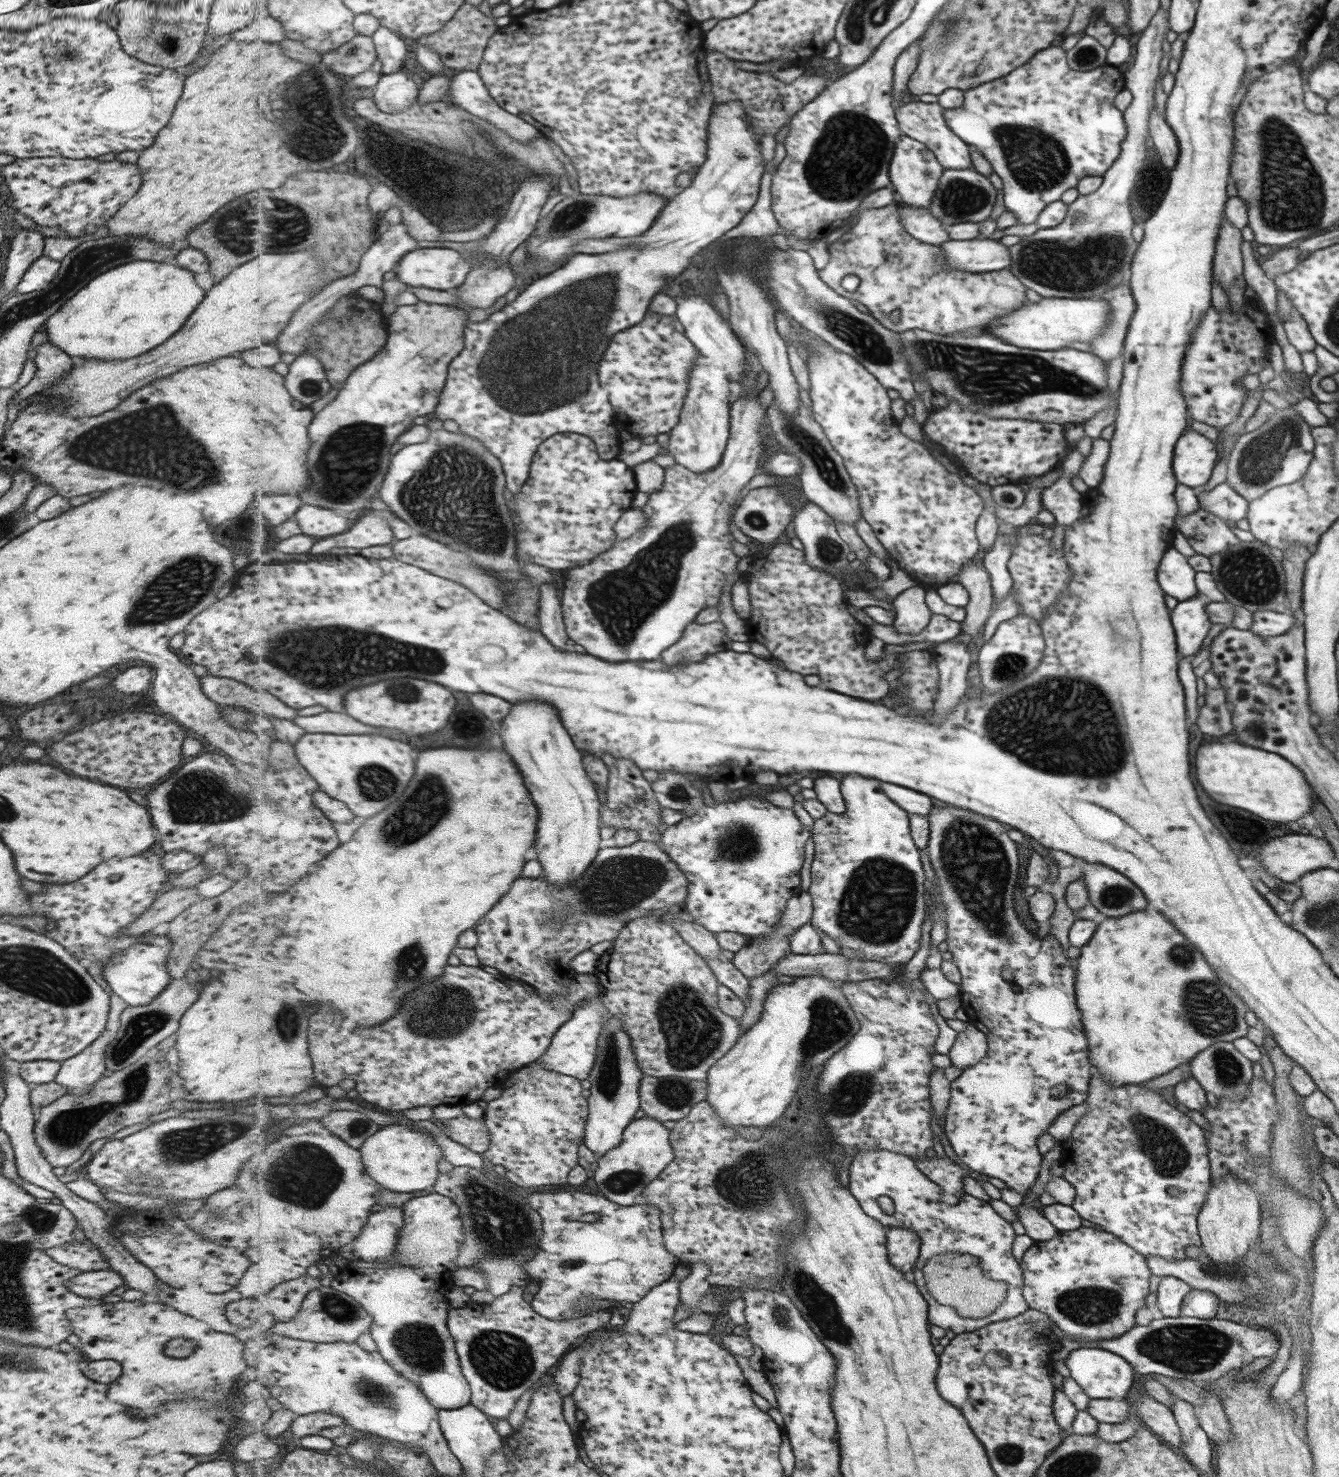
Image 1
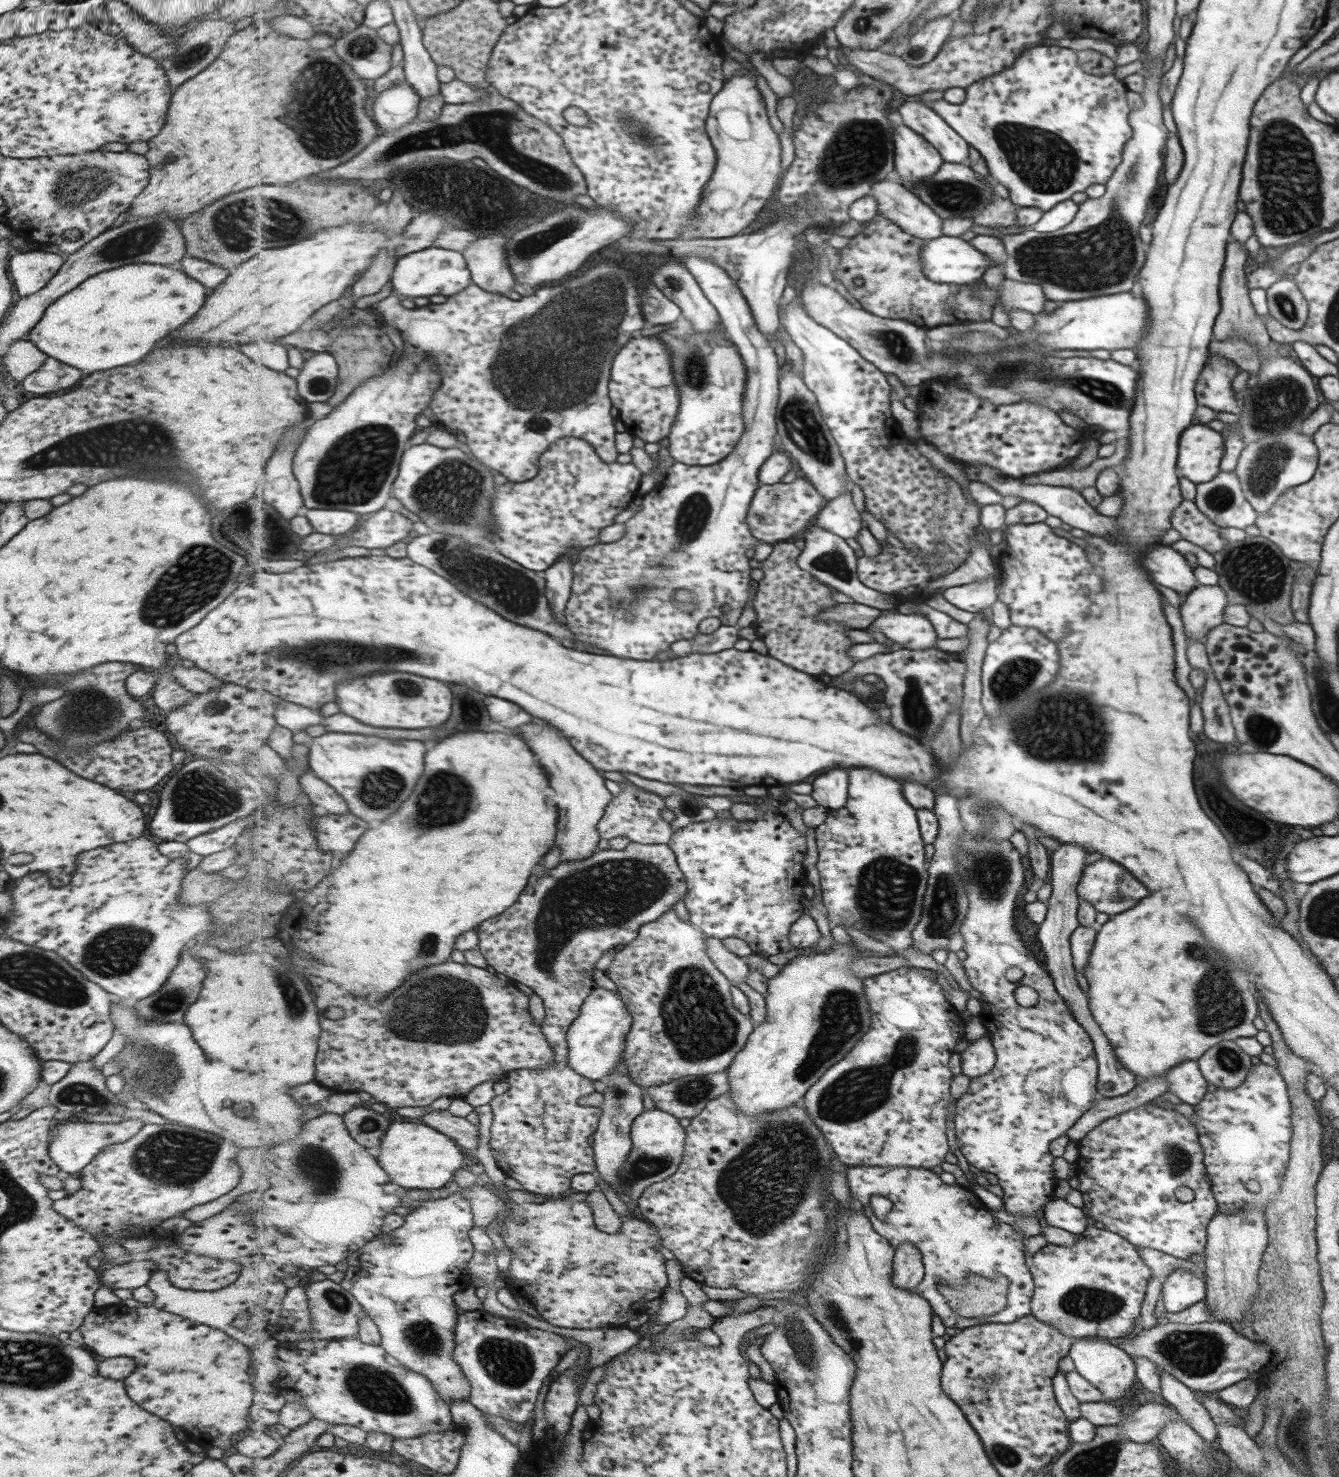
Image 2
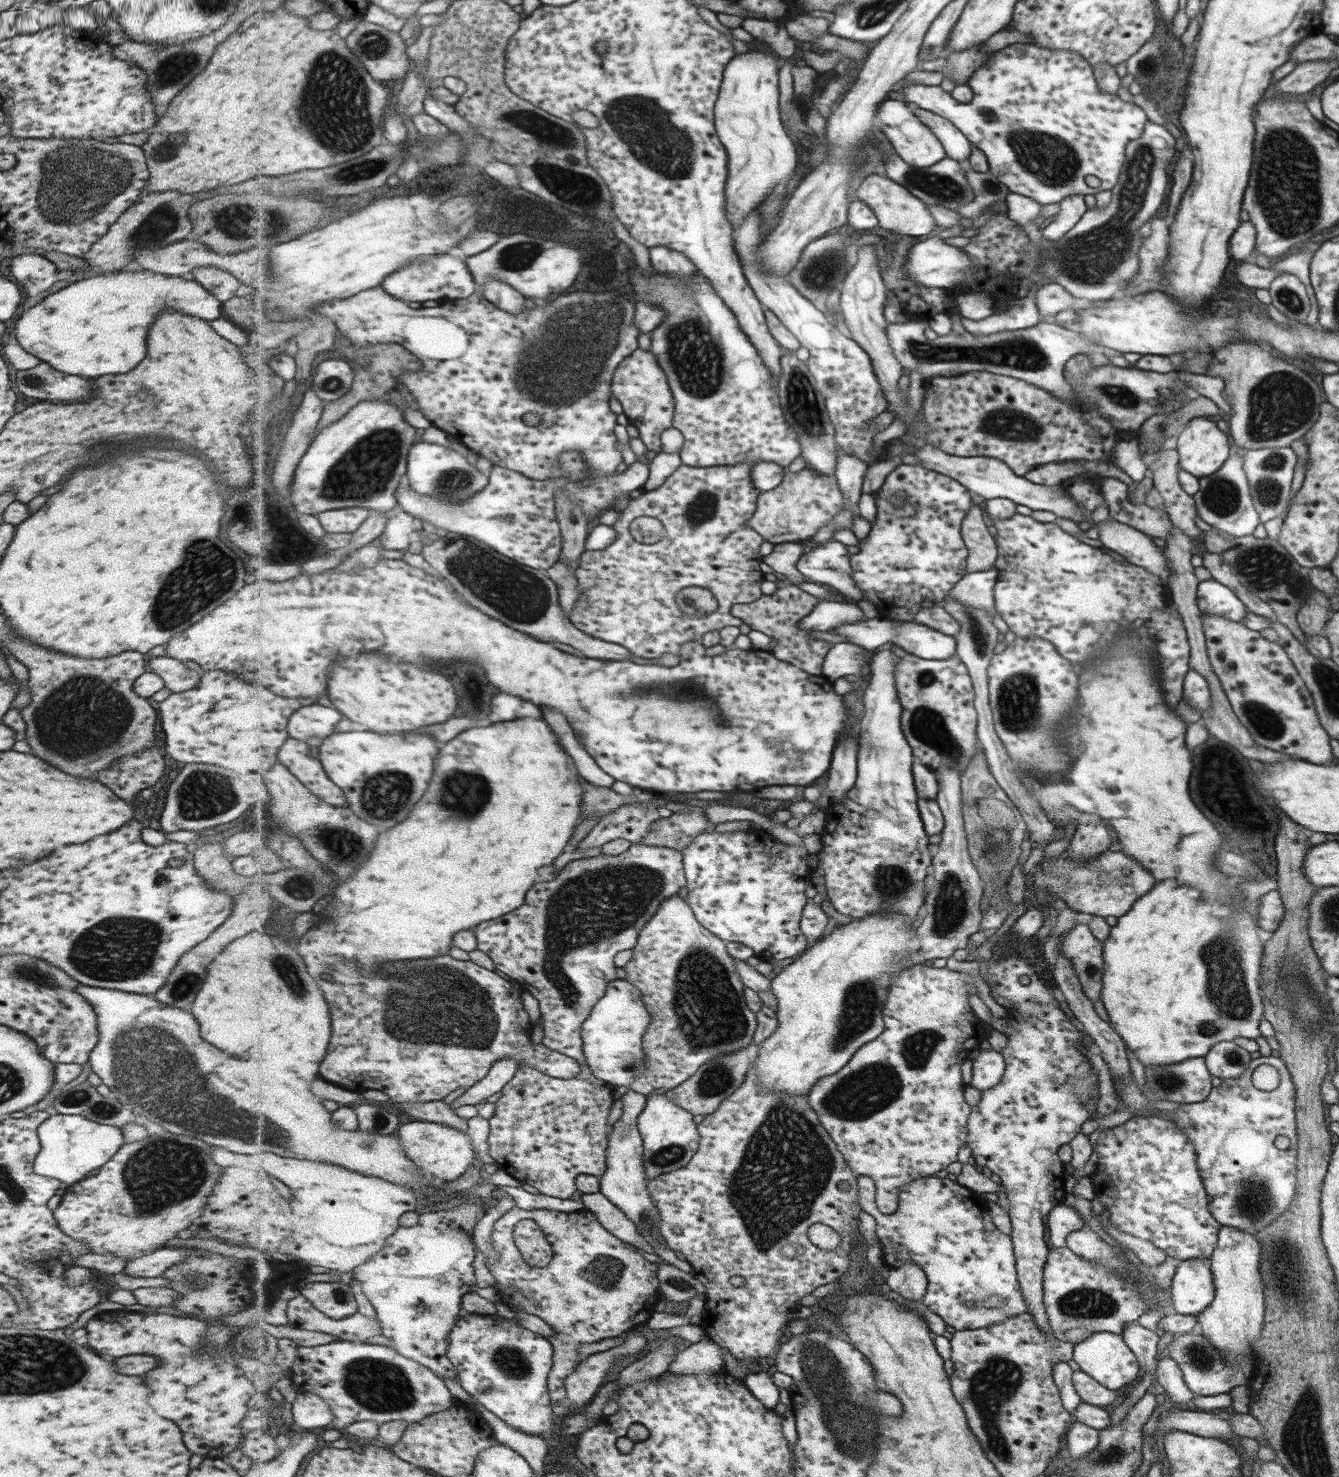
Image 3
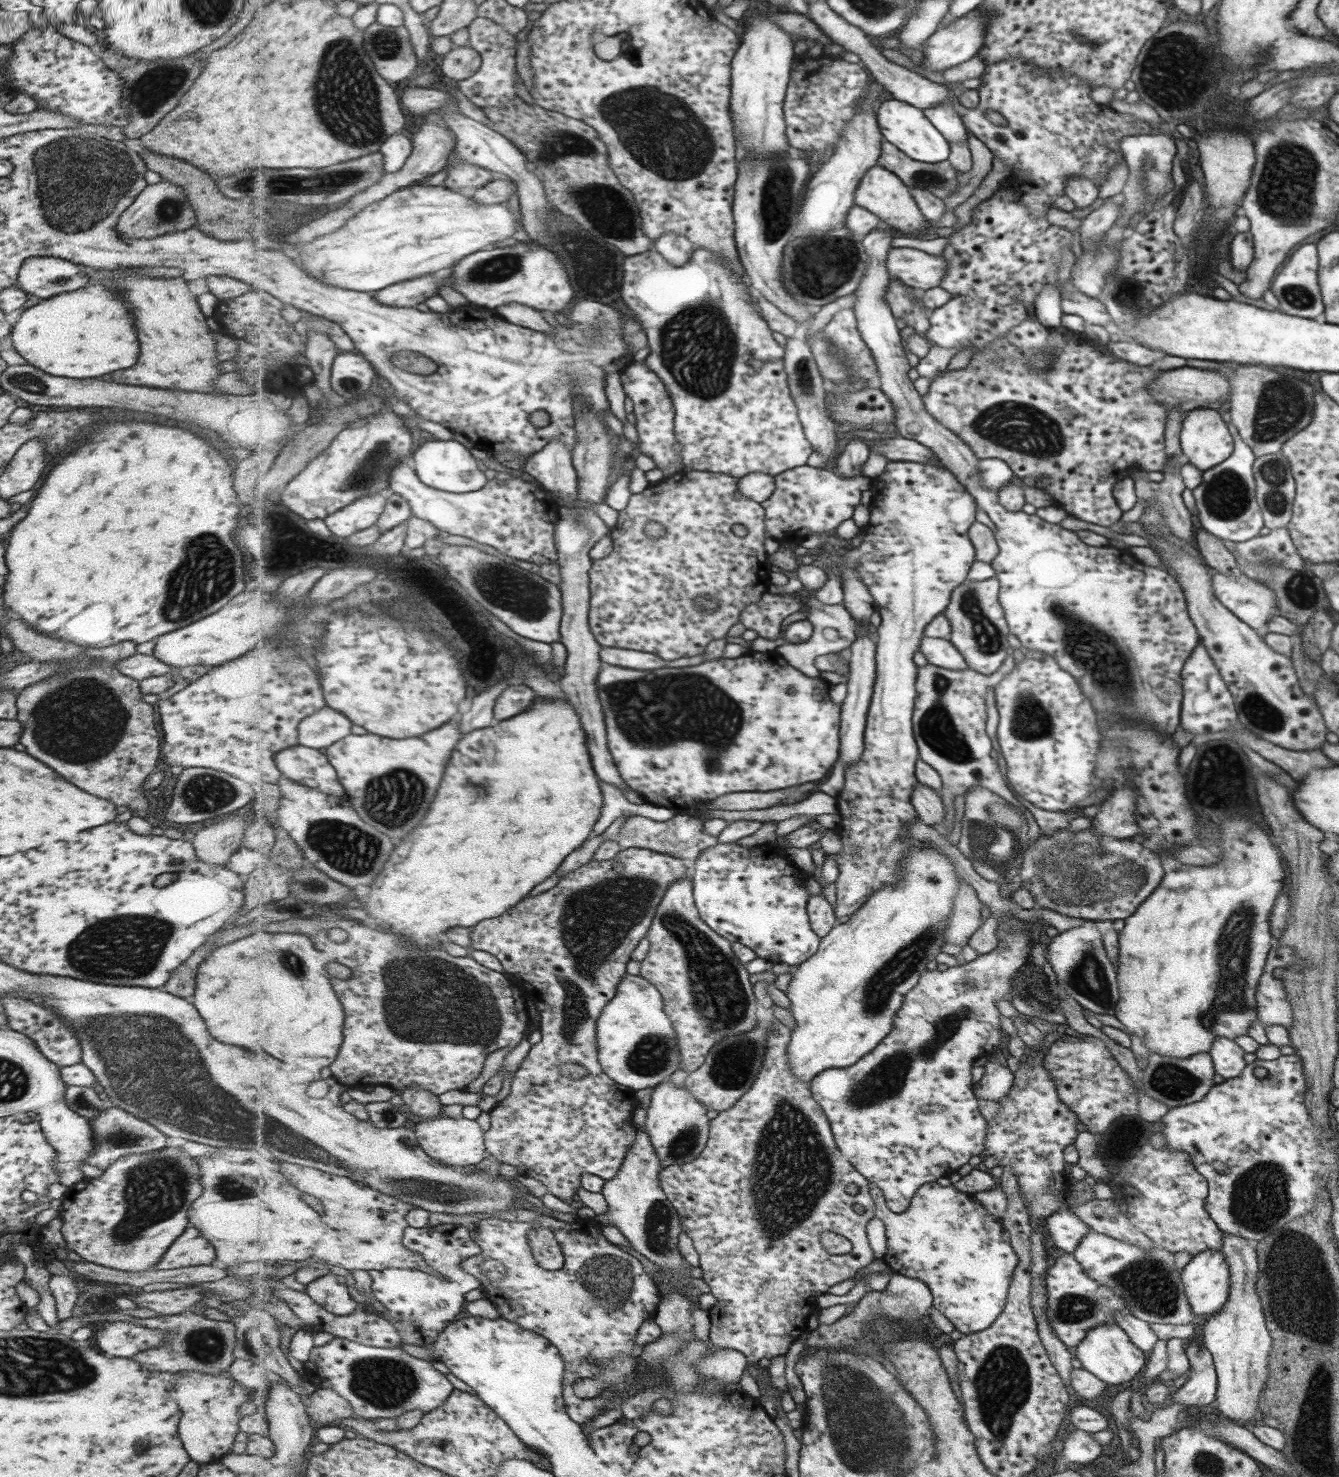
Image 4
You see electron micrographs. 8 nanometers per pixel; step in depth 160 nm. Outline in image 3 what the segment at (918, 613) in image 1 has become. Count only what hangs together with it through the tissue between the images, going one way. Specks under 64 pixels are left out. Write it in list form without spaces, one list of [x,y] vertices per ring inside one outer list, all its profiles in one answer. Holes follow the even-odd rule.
[[[879,615],[873,619],[863,619],[856,623],[844,624],[831,631],[841,636],[846,636],[846,640],[850,643],[867,648],[871,652],[882,648],[887,643],[893,643],[923,660],[945,660],[955,655],[955,641],[952,636],[933,630],[915,621],[891,620]]]

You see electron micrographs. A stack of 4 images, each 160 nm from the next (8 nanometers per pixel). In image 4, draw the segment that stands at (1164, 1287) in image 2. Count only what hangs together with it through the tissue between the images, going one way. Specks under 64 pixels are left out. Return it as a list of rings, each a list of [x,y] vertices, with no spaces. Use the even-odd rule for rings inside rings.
[[[1202,1250],[1182,1268],[1179,1280],[1195,1316],[1209,1316],[1223,1307],[1229,1294],[1227,1268],[1228,1262],[1218,1250]]]

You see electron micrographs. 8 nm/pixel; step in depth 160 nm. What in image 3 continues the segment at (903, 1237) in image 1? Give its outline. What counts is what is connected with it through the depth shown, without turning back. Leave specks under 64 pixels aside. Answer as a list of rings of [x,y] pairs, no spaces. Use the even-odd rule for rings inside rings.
[[[914,1262],[895,1263],[885,1281],[905,1299],[921,1302],[926,1290],[926,1275]]]

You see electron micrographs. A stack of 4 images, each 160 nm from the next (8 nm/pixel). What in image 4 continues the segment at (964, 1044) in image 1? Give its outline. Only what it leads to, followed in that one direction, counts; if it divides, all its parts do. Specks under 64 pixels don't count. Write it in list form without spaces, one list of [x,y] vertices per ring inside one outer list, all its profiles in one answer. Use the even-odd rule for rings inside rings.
[[[986,1060],[983,1066],[983,1076],[975,1083],[974,1093],[983,1100],[1002,1100],[1013,1085],[1014,1075],[1007,1066],[991,1063]]]

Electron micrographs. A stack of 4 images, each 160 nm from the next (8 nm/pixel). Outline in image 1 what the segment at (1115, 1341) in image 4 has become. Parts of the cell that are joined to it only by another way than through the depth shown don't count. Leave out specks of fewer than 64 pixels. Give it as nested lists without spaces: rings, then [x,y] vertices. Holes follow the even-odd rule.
[[[1078,1348],[1066,1356],[1065,1366],[1069,1376],[1086,1392],[1090,1399],[1115,1399],[1122,1400],[1133,1382],[1133,1370],[1124,1359],[1102,1348]]]

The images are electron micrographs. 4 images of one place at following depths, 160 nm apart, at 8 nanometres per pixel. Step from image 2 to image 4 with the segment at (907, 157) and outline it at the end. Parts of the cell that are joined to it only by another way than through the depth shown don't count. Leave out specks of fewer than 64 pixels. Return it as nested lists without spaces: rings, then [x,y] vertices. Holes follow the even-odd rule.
[[[897,99],[879,102],[878,123],[884,138],[906,152],[913,160],[924,163],[938,163],[947,160],[950,154],[950,145],[946,138],[926,118],[919,107]]]

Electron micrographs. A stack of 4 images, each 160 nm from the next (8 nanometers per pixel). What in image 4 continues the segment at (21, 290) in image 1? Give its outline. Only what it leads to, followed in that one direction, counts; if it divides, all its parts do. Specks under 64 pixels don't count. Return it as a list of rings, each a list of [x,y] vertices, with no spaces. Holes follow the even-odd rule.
[[[55,257],[26,258],[18,268],[15,286],[28,295],[45,299],[85,286],[88,275],[81,265]]]

